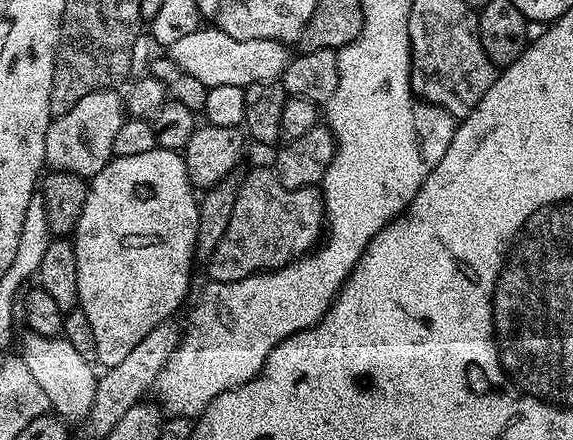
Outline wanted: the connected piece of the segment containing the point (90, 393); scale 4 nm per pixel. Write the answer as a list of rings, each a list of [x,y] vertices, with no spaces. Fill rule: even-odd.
[[[29,332],[25,334],[20,357],[38,387],[48,399],[53,412],[67,422],[81,422],[93,407],[94,394],[97,389],[98,375],[94,373],[91,360],[75,351],[74,345],[61,336],[47,336]]]

